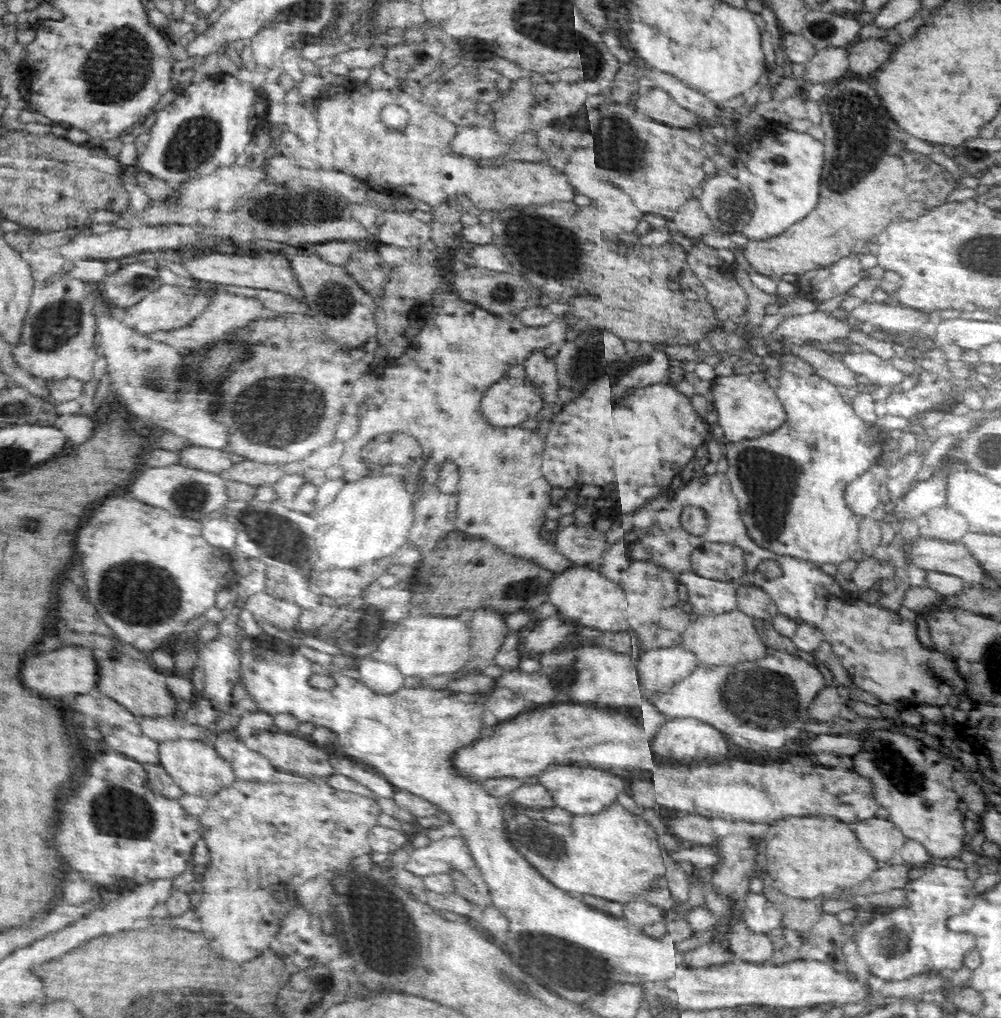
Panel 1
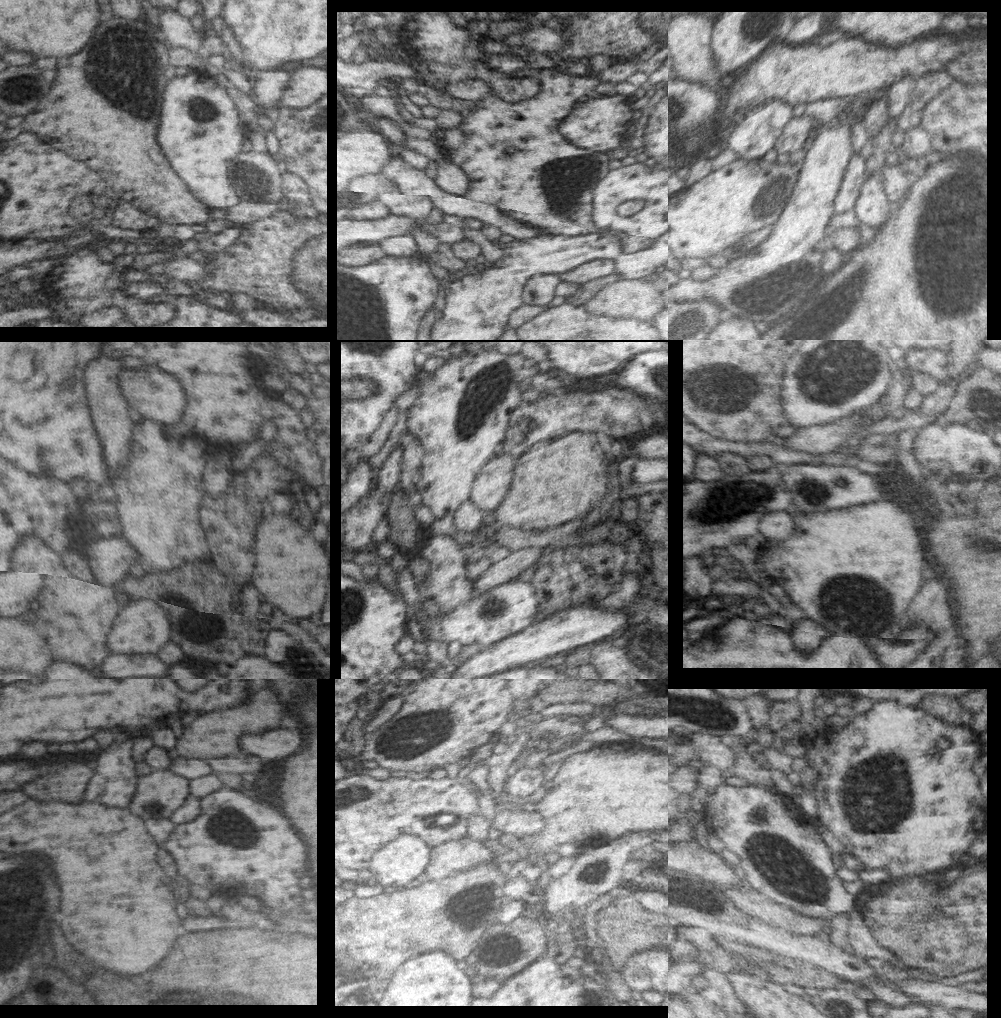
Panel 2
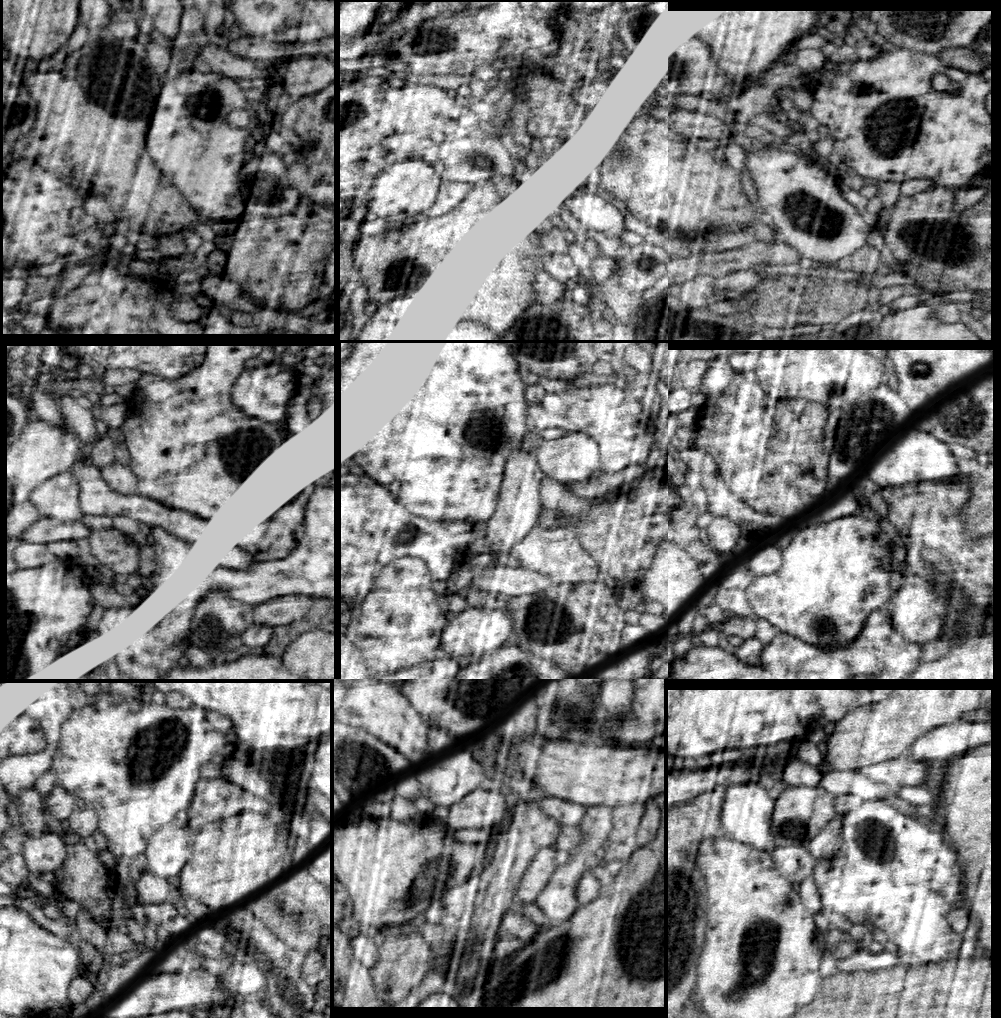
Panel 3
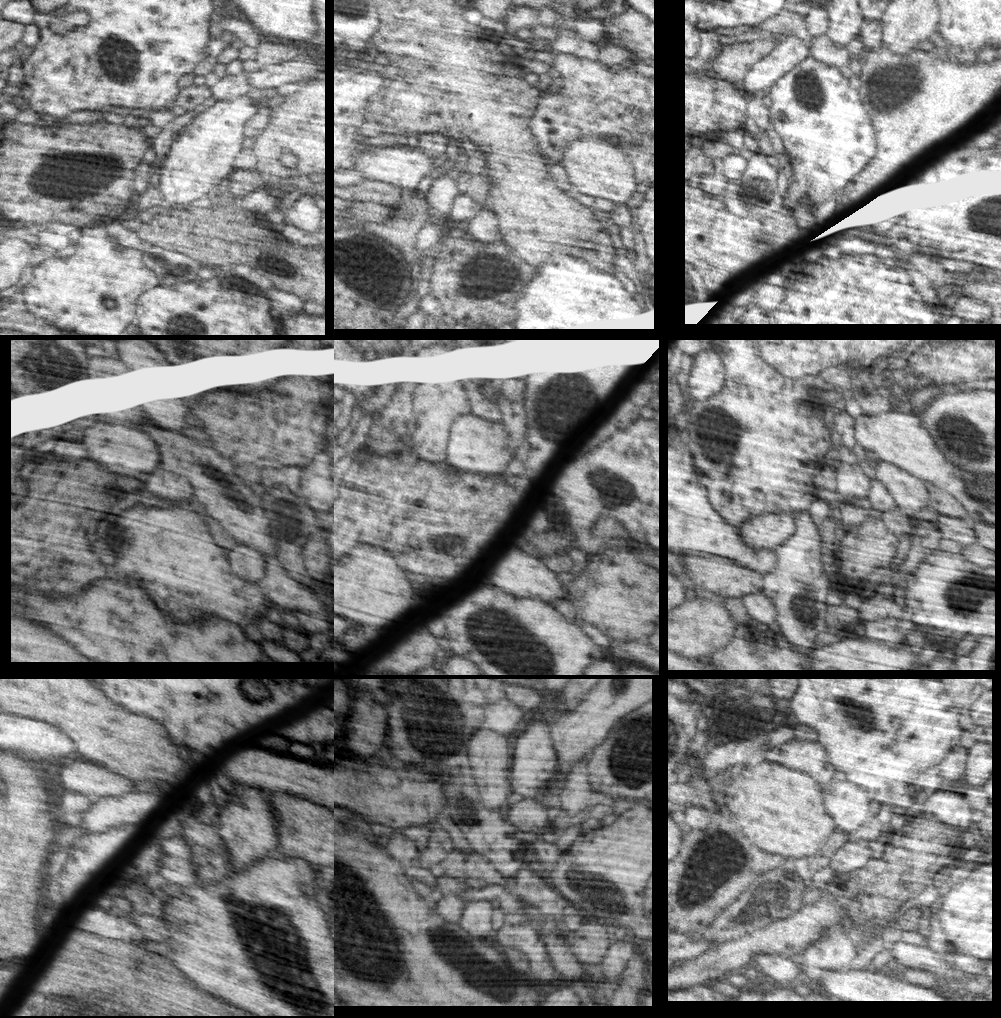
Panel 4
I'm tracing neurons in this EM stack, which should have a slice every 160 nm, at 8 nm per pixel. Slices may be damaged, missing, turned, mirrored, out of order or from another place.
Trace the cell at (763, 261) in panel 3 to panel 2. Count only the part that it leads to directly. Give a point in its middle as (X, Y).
(756, 905)

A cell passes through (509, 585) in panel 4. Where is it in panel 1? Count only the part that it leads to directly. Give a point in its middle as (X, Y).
(589, 600)

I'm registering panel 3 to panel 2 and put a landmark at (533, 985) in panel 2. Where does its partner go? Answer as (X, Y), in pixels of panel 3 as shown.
(583, 390)

